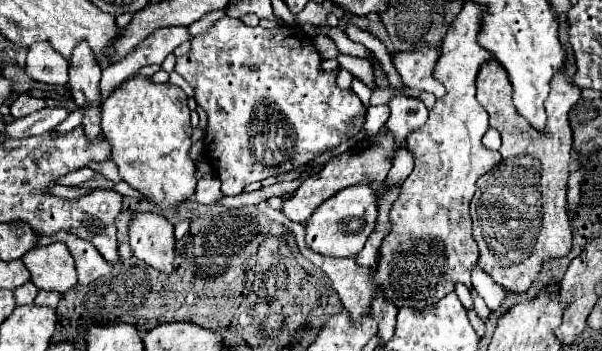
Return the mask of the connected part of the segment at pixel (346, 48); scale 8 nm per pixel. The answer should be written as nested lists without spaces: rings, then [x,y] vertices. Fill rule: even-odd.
[[[330,28],[326,32],[326,36],[334,38],[334,44],[338,46],[340,54],[348,54],[348,56],[356,56],[356,58],[366,58],[366,60],[370,60],[370,64],[374,64],[374,58],[370,54],[370,50],[366,46],[362,46],[362,44],[352,42],[340,28]]]

